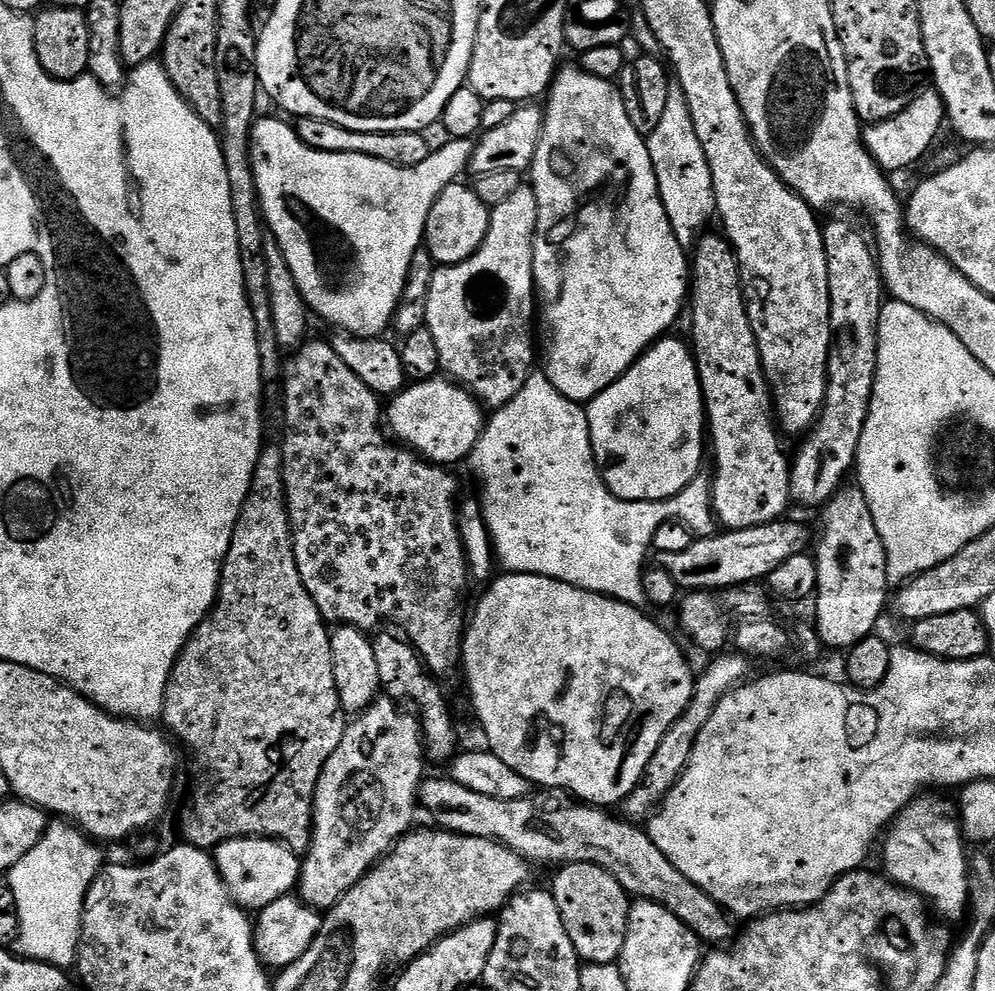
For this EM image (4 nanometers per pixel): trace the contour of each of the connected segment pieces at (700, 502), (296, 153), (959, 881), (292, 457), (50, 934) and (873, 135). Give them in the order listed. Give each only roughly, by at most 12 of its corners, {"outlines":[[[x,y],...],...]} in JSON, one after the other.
{"outlines":[[[543,371],[470,465],[505,573],[643,607],[654,534],[717,531],[701,474],[619,500]],[[257,119],[259,207],[315,315],[383,337],[453,139],[401,168]],[[921,794],[896,817],[883,875],[936,913],[969,905],[958,812]],[[309,339],[282,368],[302,586],[445,678],[468,556],[456,480],[382,431]],[[68,822],[7,873],[25,960],[68,970],[100,852]],[[935,87],[894,118],[863,129],[885,173],[912,168],[946,113]]]}

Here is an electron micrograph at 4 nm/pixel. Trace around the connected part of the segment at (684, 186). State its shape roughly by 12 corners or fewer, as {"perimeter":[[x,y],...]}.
{"perimeter":[[670,90],[646,139],[674,238],[714,220],[710,162],[690,106]]}

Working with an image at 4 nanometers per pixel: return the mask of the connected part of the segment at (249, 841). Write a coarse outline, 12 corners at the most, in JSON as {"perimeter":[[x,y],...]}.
{"perimeter":[[279,840],[214,849],[233,904],[258,914],[299,885],[301,857]]}

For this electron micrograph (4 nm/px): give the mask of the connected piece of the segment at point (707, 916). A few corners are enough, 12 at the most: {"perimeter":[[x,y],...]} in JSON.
{"perimeter":[[425,779],[443,831],[496,840],[533,865],[598,866],[705,945],[729,913],[603,807],[540,790],[489,798]]}

